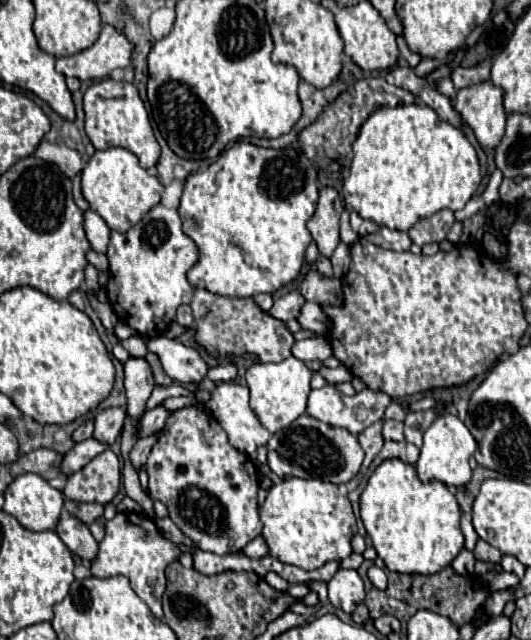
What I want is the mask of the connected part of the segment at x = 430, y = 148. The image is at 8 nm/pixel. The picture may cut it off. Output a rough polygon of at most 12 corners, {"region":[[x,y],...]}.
{"region":[[422,102],[360,126],[344,202],[396,230],[464,208],[476,148]]}

